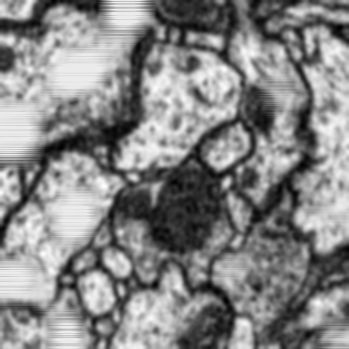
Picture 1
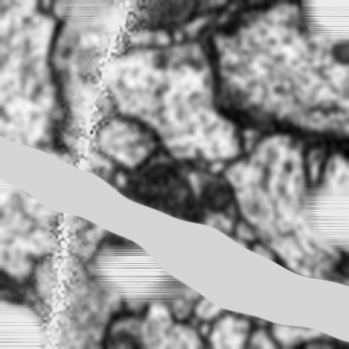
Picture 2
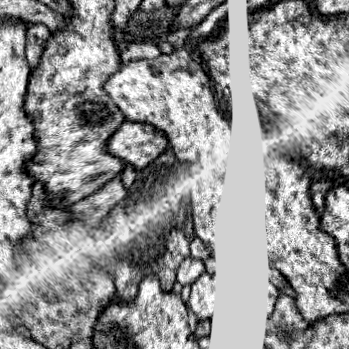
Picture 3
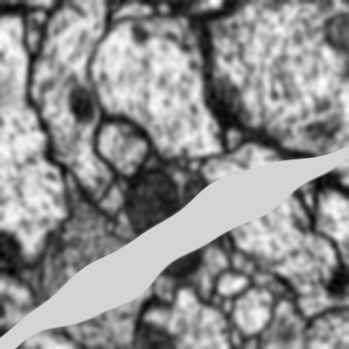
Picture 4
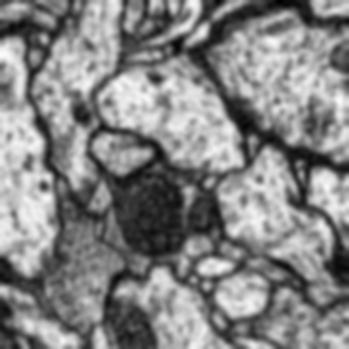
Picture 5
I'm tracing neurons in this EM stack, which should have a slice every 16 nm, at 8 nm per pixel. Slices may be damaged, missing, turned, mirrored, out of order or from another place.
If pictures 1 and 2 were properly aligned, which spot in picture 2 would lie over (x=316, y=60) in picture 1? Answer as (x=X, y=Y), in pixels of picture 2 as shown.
(x=41, y=11)

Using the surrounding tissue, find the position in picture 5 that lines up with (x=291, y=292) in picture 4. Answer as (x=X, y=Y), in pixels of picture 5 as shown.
(x=293, y=279)

